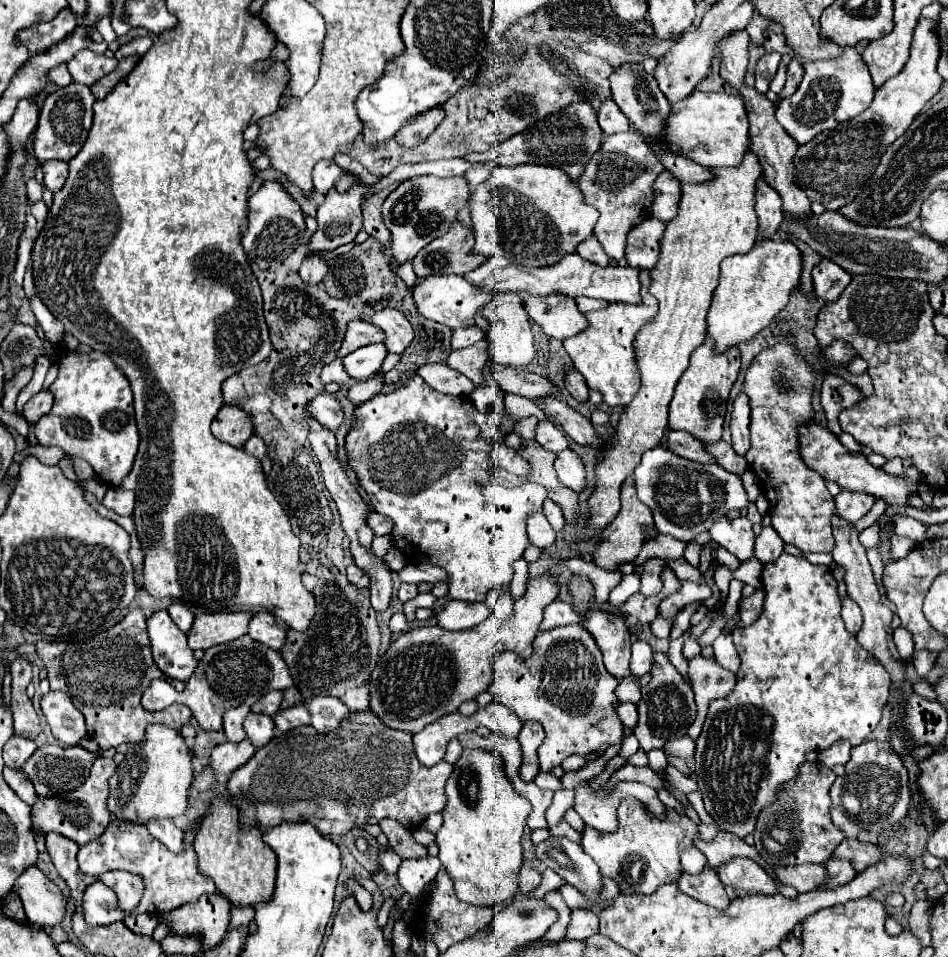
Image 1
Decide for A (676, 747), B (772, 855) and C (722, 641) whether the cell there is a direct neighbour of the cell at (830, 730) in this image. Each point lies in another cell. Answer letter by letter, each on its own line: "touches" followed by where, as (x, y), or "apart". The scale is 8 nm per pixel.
A: touches (694, 750)
B: touches (774, 795)
C: touches (736, 652)

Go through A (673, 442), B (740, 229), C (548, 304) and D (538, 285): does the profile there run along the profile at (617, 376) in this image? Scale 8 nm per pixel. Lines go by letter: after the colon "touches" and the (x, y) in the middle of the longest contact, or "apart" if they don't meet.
A: apart
B: touches (638, 331)
C: touches (581, 330)
D: touches (639, 293)

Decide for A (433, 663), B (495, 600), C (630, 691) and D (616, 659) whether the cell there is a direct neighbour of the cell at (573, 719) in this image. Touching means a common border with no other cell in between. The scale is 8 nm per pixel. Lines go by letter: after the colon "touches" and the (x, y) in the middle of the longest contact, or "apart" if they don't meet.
A: touches (516, 654)
B: apart
C: touches (616, 693)
D: touches (600, 650)

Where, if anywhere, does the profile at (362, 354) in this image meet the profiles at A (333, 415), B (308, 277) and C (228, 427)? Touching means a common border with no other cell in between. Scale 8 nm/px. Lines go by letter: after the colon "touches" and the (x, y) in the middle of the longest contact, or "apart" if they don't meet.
A: apart
B: apart
C: apart

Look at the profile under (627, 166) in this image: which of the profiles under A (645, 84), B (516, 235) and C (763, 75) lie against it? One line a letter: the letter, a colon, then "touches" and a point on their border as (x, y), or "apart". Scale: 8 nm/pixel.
A: touches (643, 138)
B: touches (589, 205)
C: apart

